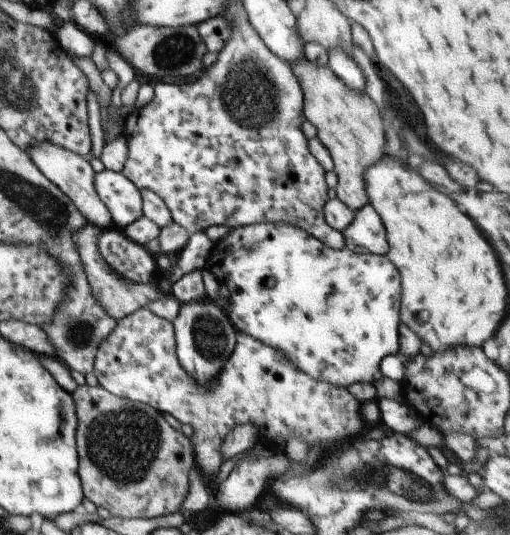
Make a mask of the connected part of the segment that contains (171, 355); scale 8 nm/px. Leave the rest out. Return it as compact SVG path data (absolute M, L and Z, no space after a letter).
M147 307L117 320L117 327L97 349L93 373L98 385L109 393L150 405L162 414L173 415L181 424L191 425L194 465L208 483L217 479L224 462L221 443L238 425L259 427L257 438L265 439L267 446L277 439L283 440L286 446L295 433L303 438L309 452L317 445L325 455L337 443L347 443L369 428L361 417L362 405L348 388L313 379L297 369L283 353L239 329L236 329L236 346L219 377L211 385L199 385L185 373L177 359L173 325L153 315Z

